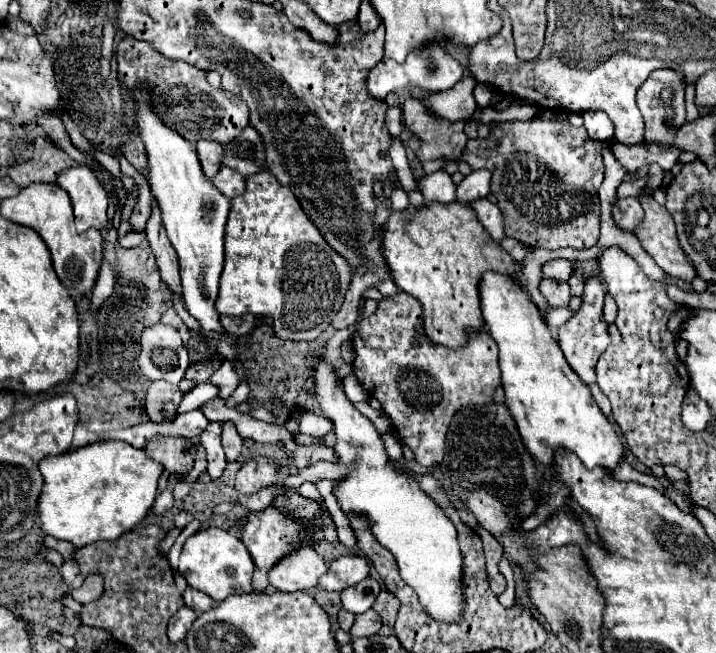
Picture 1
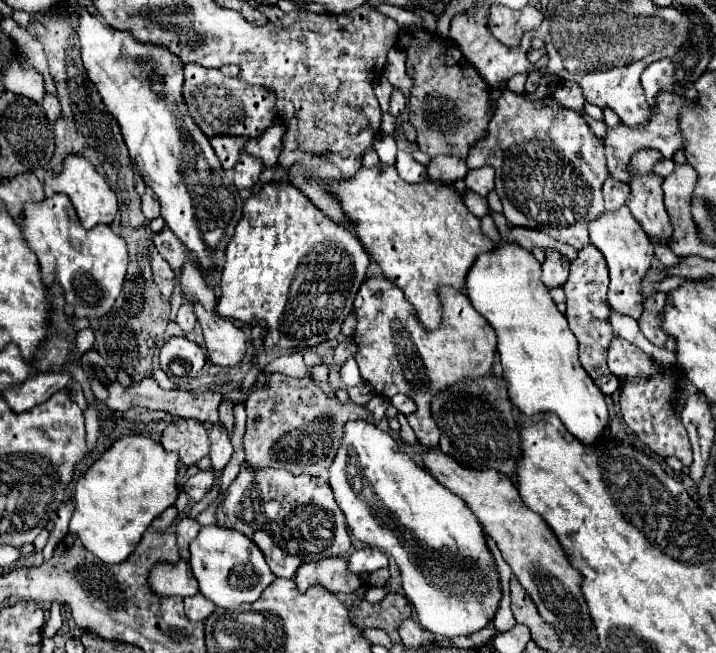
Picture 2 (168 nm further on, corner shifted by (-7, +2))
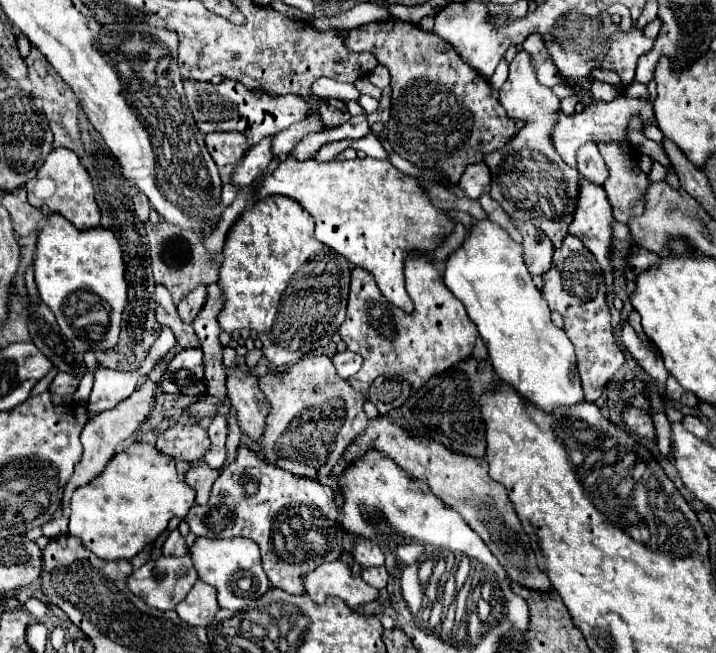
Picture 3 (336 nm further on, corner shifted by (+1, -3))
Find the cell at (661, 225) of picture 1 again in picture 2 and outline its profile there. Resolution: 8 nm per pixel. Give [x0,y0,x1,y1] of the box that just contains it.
[631,175,671,245]

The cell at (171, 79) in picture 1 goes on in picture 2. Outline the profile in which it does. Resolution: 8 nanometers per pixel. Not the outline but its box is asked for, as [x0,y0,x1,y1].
[183,63,275,139]

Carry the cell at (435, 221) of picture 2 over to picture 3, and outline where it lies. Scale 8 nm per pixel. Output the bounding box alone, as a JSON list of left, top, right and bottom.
[255,156,453,314]

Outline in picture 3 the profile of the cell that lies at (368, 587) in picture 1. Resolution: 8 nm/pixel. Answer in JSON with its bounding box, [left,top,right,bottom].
[361,566,387,590]

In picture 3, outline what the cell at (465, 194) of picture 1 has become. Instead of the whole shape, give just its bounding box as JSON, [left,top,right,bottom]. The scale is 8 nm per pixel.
[459,162,491,200]

